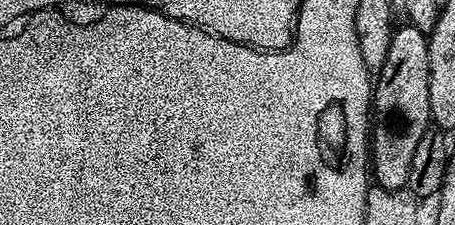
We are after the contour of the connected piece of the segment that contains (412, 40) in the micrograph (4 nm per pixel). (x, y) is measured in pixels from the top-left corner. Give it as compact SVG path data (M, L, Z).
M412 25L398 26L391 37L386 64L376 76L371 96L371 175L376 186L388 191L400 191L408 184L411 160L415 149L423 141L423 133L430 130L429 118L429 40L426 32Z

